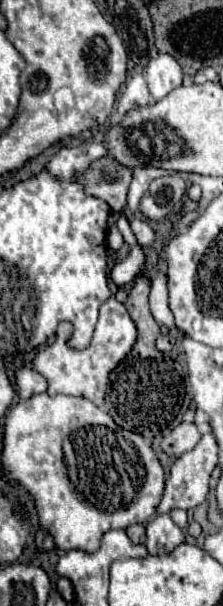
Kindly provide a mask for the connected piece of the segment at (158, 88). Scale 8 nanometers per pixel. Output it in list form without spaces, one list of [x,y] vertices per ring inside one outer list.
[[[160,53],[158,57],[150,59],[150,63],[146,67],[146,81],[148,81],[152,99],[160,101],[166,95],[170,95],[170,91],[174,91],[176,87],[182,85],[182,69],[172,55]]]

